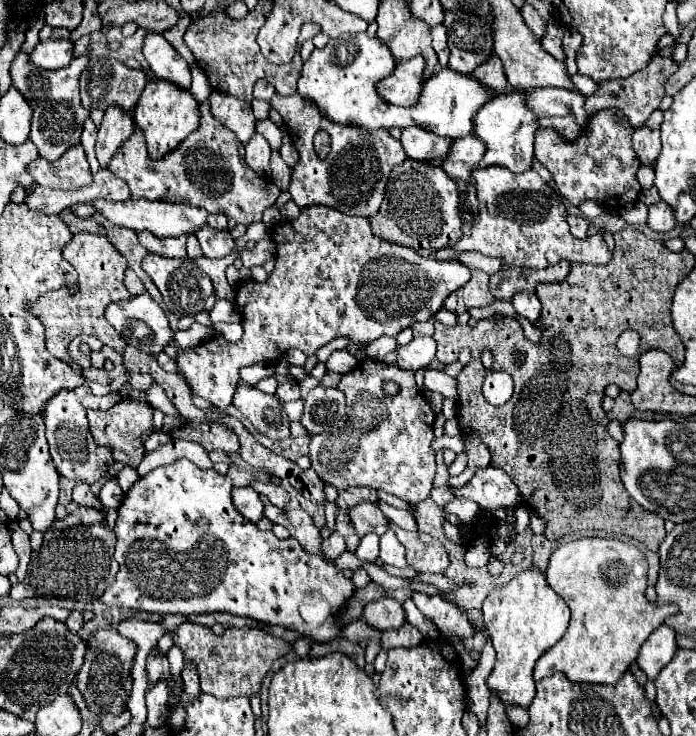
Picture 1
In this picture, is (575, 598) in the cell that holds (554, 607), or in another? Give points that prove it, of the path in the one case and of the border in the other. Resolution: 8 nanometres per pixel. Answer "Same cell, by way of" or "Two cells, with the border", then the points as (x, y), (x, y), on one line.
Two cells, with the border (535, 682), (533, 672), (538, 659), (550, 647), (553, 647), (562, 639), (571, 619), (568, 605), (548, 585), (544, 571)

